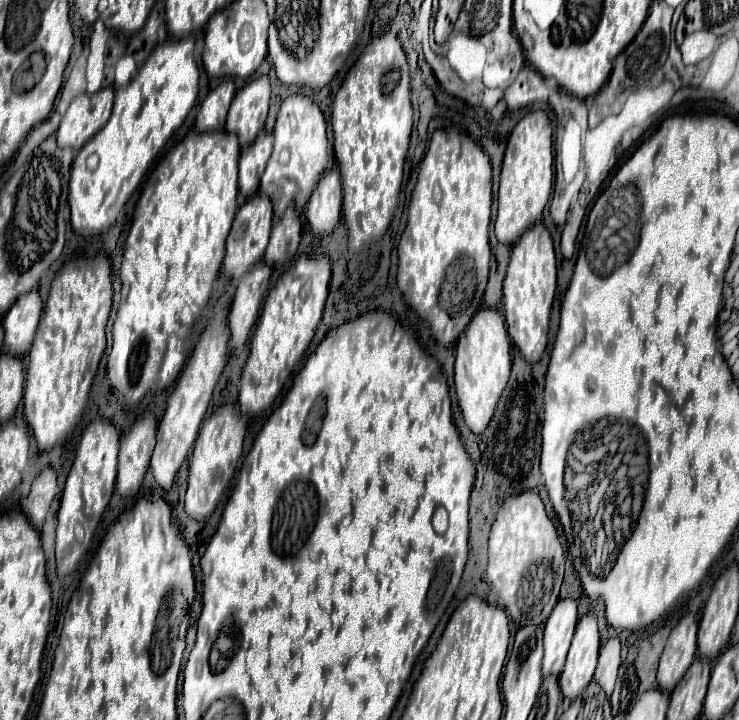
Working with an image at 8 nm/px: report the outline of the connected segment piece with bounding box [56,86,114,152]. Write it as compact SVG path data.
M108 86L94 94L80 94L64 114L56 132L58 146L80 150L110 118L114 88Z

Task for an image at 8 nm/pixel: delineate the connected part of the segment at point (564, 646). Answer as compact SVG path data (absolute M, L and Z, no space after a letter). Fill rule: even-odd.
M564 598L552 610L546 626L544 626L544 658L542 658L542 674L558 676L564 668L566 654L576 630L578 622L578 606L574 598Z

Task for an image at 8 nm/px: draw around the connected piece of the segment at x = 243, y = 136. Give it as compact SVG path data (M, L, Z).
M260 76L246 84L236 96L228 112L226 130L234 132L240 140L242 150L246 150L266 124L270 104L270 80Z

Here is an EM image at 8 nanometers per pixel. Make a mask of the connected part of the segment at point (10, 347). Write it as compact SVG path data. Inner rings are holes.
M38 290L22 294L4 316L4 350L12 356L24 356L34 340L42 316L42 300Z

